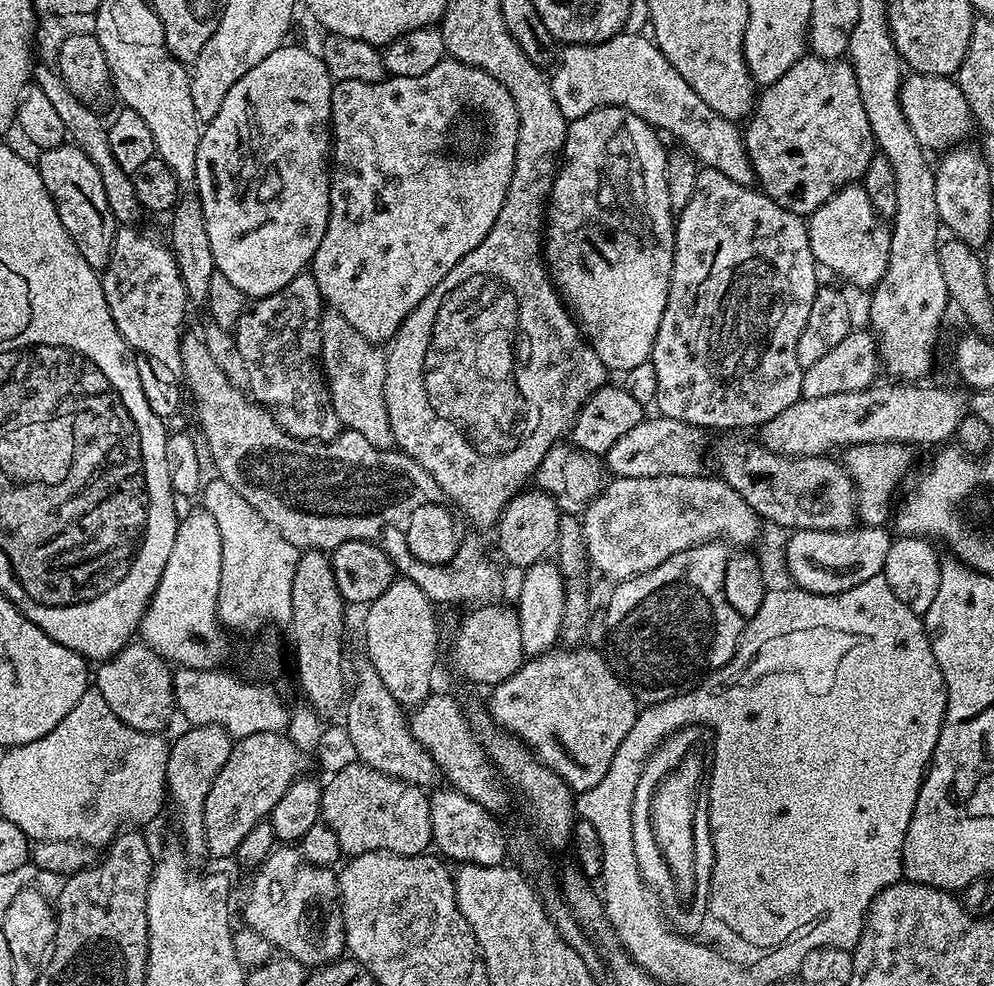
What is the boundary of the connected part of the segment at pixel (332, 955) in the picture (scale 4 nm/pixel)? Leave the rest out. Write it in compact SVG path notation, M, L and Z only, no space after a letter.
M277 846L253 872L256 873L252 876L252 885L244 896L243 923L247 927L258 930L262 938L272 943L273 949L294 957L298 963L309 969L322 968L345 955L344 919L340 913L338 876L331 867L307 864L295 847Z

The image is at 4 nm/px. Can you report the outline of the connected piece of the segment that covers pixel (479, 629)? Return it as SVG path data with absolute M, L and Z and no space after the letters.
M493 602L473 607L464 616L456 641L452 644L452 664L472 684L495 686L510 678L524 665L522 650L522 626L518 622L515 607L502 608Z

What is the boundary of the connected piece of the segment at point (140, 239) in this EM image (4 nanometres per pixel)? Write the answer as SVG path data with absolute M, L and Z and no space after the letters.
M136 226L117 227L110 262L100 276L100 285L106 294L106 306L110 306L110 314L114 318L114 326L118 326L118 334L122 334L133 353L149 356L162 366L176 370L180 367L180 340L186 334L184 315L190 309L186 286L182 286L182 274L178 274L176 260L167 243L161 237L159 240L140 228L132 227Z

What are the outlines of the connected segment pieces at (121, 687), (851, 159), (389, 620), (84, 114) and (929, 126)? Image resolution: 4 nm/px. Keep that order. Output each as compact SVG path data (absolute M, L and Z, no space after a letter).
M143 642L127 644L111 660L105 660L99 665L100 668L94 672L94 688L106 698L106 706L139 732L163 733L164 727L172 720L177 711L175 698L175 682L173 680L173 669L169 661L149 648Z
M806 54L798 62L794 62L794 66L790 66L790 70L786 70L786 74L782 74L782 78L778 78L776 84L767 85L757 95L756 106L752 110L752 115L747 117L742 131L748 157L756 171L756 184L758 185L759 191L770 197L774 202L778 202L778 206L790 210L796 216L805 218L811 216L814 210L818 210L823 206L830 199L833 192L863 181L866 170L872 161L874 149L876 148L876 139L872 136L870 122L866 122L866 110L862 106L862 98L858 94L856 75L854 74L851 63L844 58L839 60L823 60L820 56Z
M403 578L393 580L386 594L367 605L364 616L364 644L370 662L374 664L382 683L390 690L398 703L411 710L431 696L434 691L432 675L436 672L436 651L440 648L440 628L436 625L433 600L418 585Z
M37 63L34 68L34 84L35 87L42 90L42 94L46 94L46 98L54 106L54 110L58 110L64 123L67 139L78 145L86 154L86 158L90 158L90 162L94 162L94 166L98 166L98 170L102 174L102 186L106 190L106 202L110 202L110 210L116 216L117 221L135 221L132 219L138 214L141 215L142 209L134 194L130 173L122 170L122 166L118 166L118 162L114 162L114 154L110 154L110 142L105 121L100 121L100 116L93 107L74 98L74 94L70 94L70 90L64 84L64 77L55 67L47 68L46 65Z
M912 72L905 75L900 87L900 101L902 102L902 114L906 114L906 122L910 122L910 130L914 138L932 154L943 154L957 146L963 145L964 140L974 129L974 117L970 106L966 102L966 94L962 94L959 83L947 76L927 76L921 72Z

